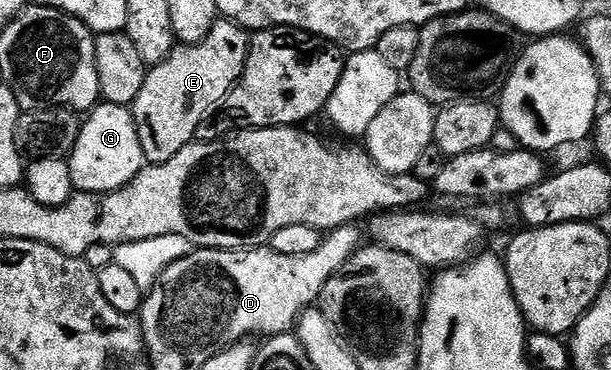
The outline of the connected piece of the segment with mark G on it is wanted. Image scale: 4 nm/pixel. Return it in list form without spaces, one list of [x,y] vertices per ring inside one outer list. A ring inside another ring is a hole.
[[[98,103],[82,122],[79,141],[67,162],[71,169],[71,181],[77,191],[108,193],[126,187],[146,166],[132,110],[114,103]]]

